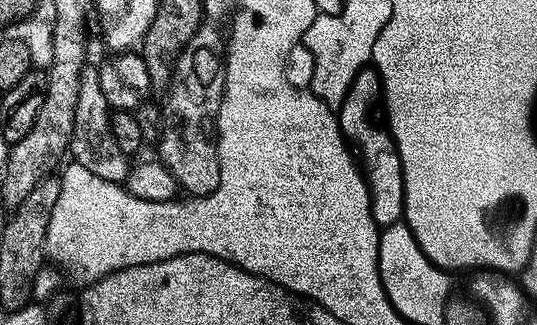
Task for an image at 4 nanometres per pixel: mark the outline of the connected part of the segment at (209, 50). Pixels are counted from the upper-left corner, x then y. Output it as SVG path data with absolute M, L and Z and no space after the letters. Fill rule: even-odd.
M202 26L194 34L194 38L190 38L190 42L186 42L186 46L182 50L182 54L176 59L176 65L174 66L174 74L172 75L172 85L168 87L164 100L164 125L160 128L160 153L158 153L158 159L161 164L164 164L169 170L170 174L174 174L177 185L181 189L185 188L185 193L193 196L208 196L218 186L220 181L220 163L218 162L218 154L216 153L216 116L220 113L220 103L224 97L224 66L226 63L226 40L216 28L208 28L208 26Z

